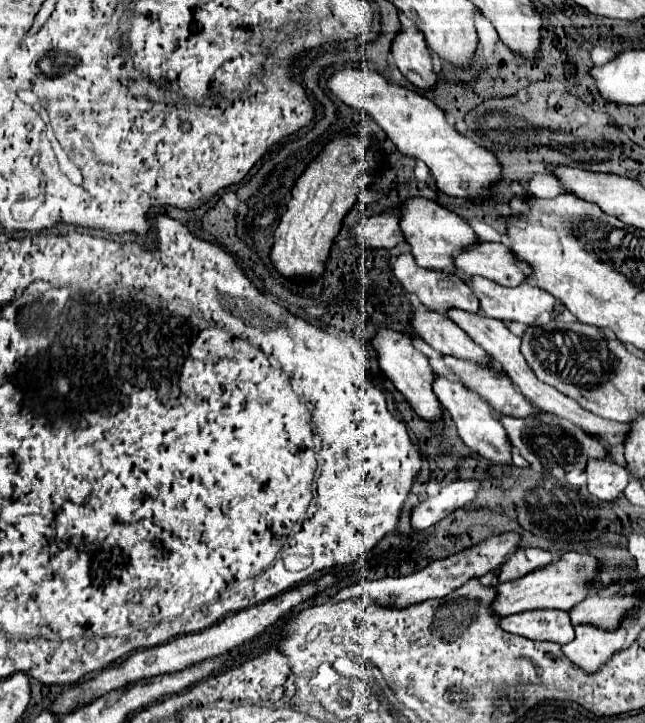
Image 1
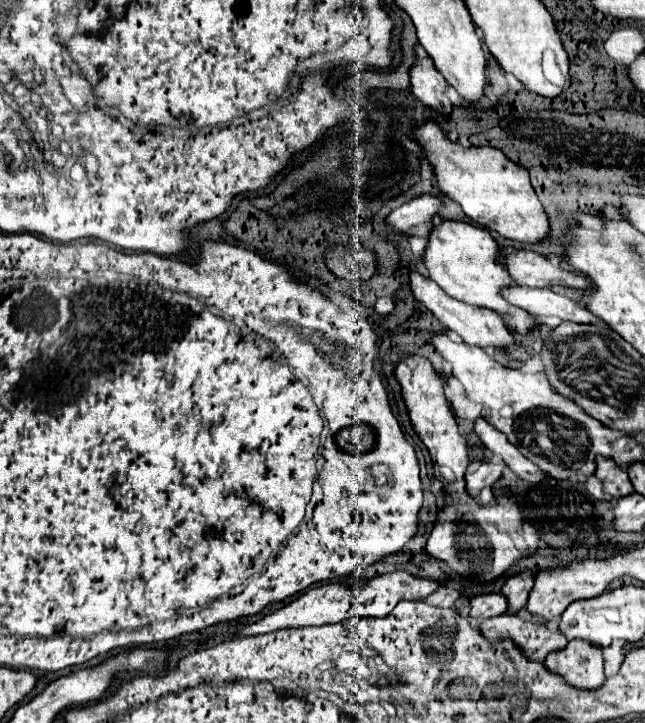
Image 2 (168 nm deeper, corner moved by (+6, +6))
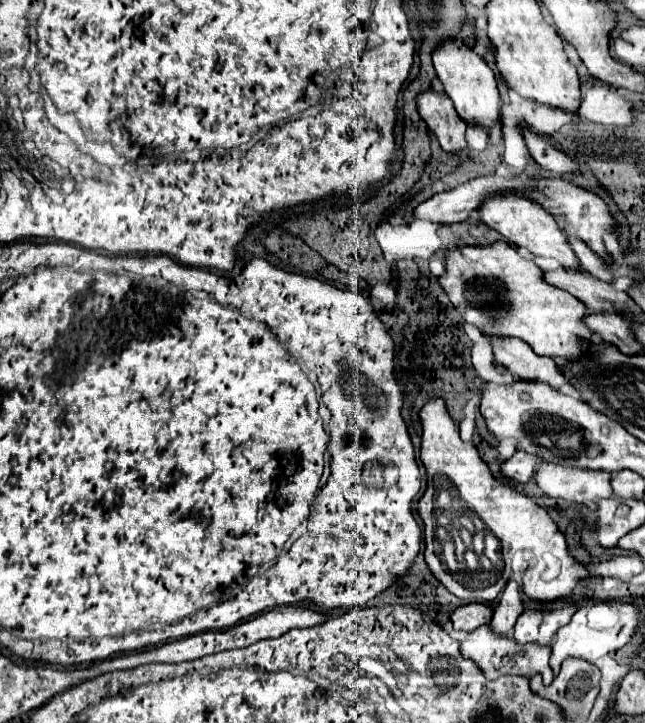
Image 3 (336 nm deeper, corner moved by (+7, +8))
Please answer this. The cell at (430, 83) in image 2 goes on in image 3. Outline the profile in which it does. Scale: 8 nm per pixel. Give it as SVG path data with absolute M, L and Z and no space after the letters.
M433 88L417 94L417 110L425 120L427 128L437 134L443 150L459 152L467 146L465 142L465 120L453 108L447 94L439 94Z

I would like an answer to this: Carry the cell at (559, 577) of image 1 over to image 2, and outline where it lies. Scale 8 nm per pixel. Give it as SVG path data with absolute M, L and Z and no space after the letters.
M482 594L470 600L470 618L492 618L504 614L508 608L508 600L502 594Z

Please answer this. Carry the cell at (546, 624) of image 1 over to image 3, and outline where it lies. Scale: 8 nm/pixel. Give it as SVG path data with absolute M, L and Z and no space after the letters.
M483 624L477 630L473 630L467 636L467 640L461 642L461 650L467 654L467 658L473 658L477 662L477 666L481 666L481 670L485 672L485 676L489 680L499 678L503 674L517 674L517 676L531 678L537 672L543 674L543 682L545 684L549 684L553 680L553 670L549 666L551 646L541 646L537 642L519 644L515 638L509 638L509 636L493 632L493 628L489 624Z

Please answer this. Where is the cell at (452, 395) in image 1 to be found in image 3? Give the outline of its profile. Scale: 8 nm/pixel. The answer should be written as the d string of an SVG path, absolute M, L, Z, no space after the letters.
M541 462L533 474L535 484L547 496L579 504L589 504L595 498L611 498L613 490L609 486L609 478L611 474L607 472L569 468L551 462Z

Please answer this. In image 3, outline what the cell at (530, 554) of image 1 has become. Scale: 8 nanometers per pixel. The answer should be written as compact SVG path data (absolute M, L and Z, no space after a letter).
M509 580L491 620L493 630L497 634L511 634L521 612L523 612L523 600L521 600L519 584L515 580Z

